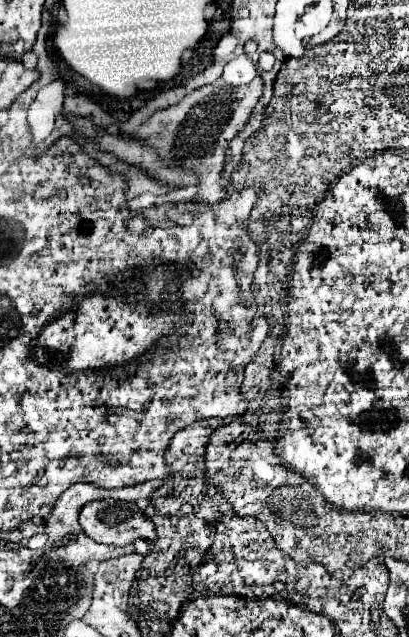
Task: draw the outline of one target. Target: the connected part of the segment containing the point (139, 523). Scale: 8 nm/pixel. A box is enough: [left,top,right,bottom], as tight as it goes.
[79,499,157,547]

